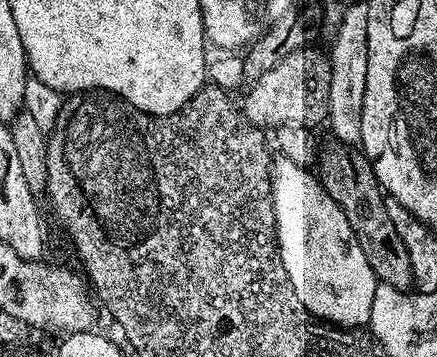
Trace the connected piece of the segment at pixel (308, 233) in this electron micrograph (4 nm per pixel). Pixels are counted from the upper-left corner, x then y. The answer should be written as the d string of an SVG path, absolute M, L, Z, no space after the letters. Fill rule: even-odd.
M282 155L274 158L271 167L271 198L275 208L275 238L279 240L279 258L281 263L285 263L289 283L293 283L297 299L301 299L312 317L336 327L366 326L371 320L373 291L377 284L375 272L373 267L369 267L369 259L365 259L365 251L361 251L342 207L325 192L323 184L310 168L293 163L293 159Z

